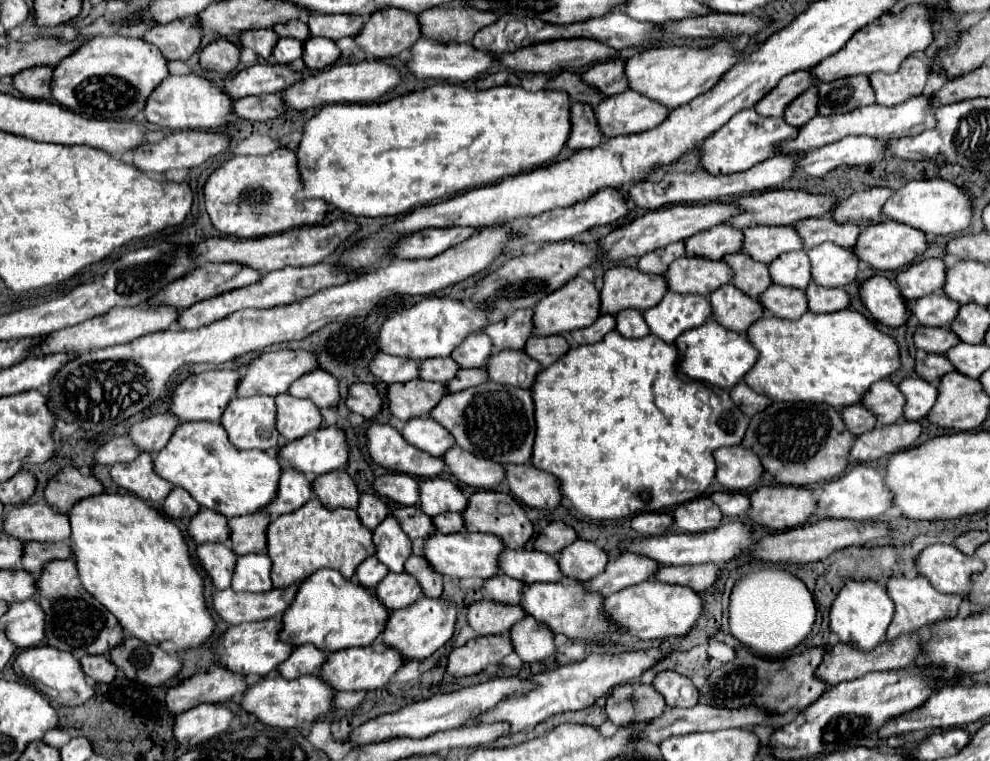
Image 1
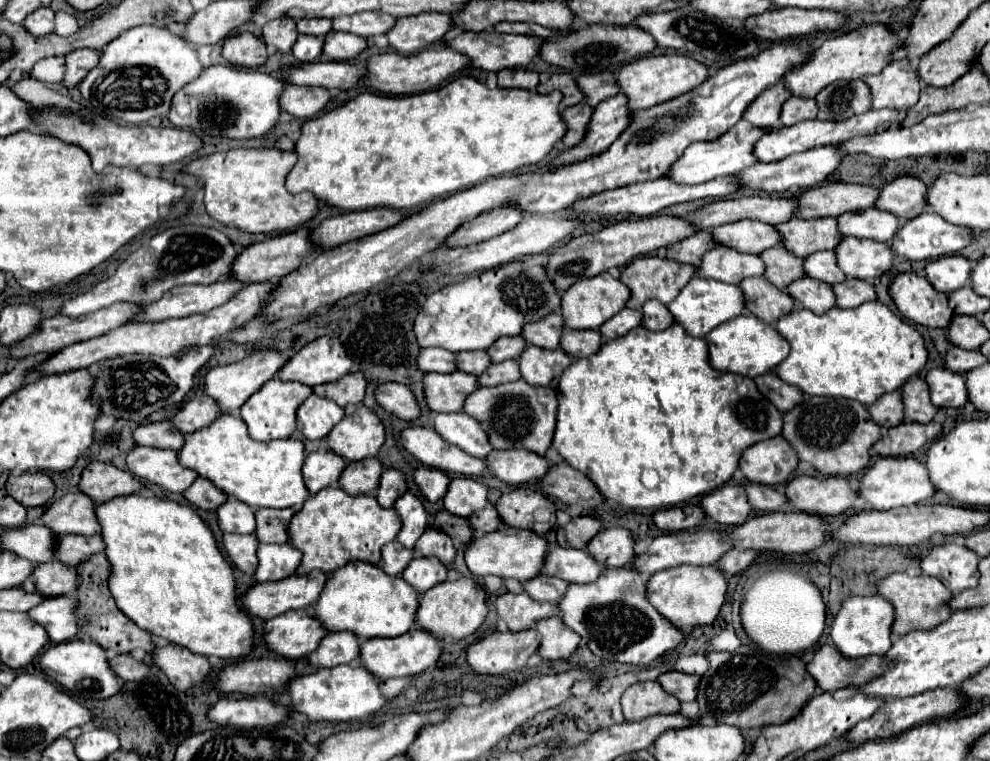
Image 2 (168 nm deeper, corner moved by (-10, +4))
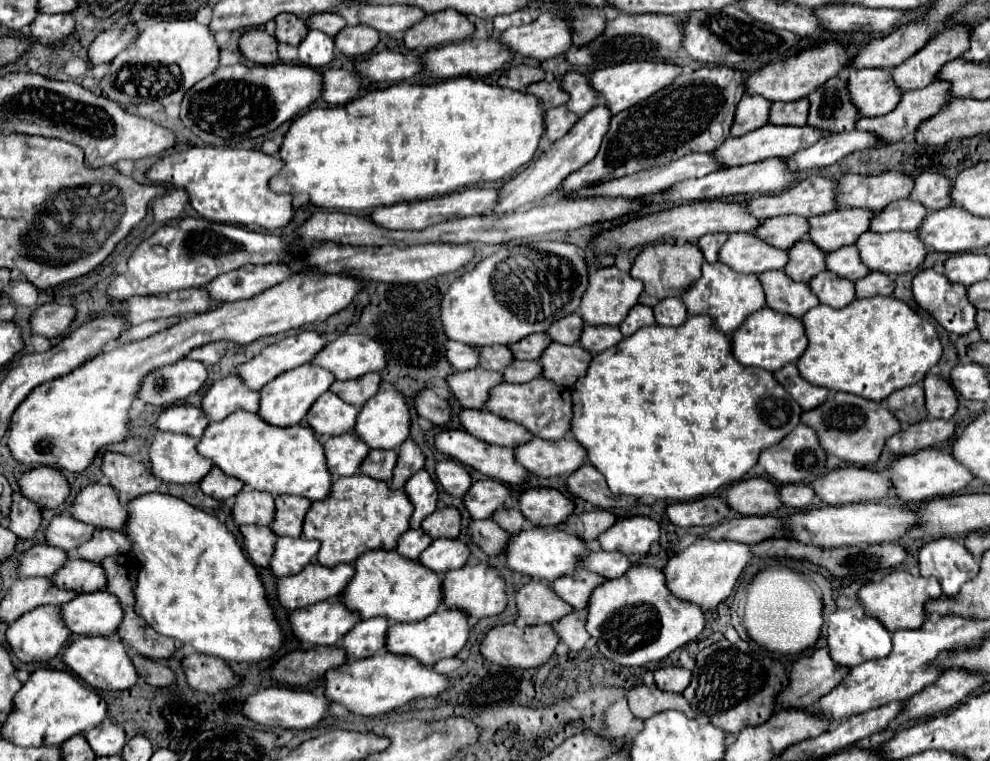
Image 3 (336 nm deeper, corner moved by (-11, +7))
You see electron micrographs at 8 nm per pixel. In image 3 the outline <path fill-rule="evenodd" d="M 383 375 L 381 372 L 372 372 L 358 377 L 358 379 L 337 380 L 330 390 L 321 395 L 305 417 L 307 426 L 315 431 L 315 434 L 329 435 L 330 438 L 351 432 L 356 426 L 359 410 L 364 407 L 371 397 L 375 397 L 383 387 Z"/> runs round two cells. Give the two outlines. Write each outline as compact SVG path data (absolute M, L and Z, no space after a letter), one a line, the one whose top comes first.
M372 372L358 379L337 380L329 391L338 395L345 403L355 405L359 410L364 407L371 397L375 397L383 387L381 372Z
M332 391L321 395L305 417L307 426L315 434L329 435L330 438L351 432L356 426L358 407L345 403Z

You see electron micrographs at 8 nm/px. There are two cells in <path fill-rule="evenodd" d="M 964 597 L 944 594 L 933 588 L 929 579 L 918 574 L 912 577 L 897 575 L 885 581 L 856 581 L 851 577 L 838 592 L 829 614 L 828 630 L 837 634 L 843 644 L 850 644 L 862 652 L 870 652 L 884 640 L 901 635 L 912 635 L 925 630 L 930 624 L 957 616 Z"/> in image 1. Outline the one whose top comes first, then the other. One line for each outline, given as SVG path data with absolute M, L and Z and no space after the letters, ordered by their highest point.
M918 574L912 577L897 575L885 580L889 597L893 599L893 605L896 605L896 611L893 613L892 624L889 625L886 633L886 641L897 639L901 635L912 635L921 632L919 628L925 630L930 624L940 620L946 620L957 616L959 605L964 597L958 594L944 594L933 588L929 579Z
M850 577L827 611L828 630L837 634L839 641L859 648L862 652L870 652L886 639L896 605L893 605L893 599L889 597L885 581L856 581Z

